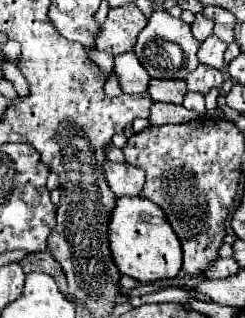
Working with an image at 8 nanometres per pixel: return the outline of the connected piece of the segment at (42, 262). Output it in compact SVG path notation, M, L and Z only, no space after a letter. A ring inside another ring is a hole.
M47 250L35 252L35 254L27 254L27 256L19 262L19 266L23 268L25 274L29 274L29 272L45 272L45 274L53 276L53 278L57 280L57 284L59 284L59 290L61 290L63 294L67 294L65 274L63 274L59 262L57 262Z

